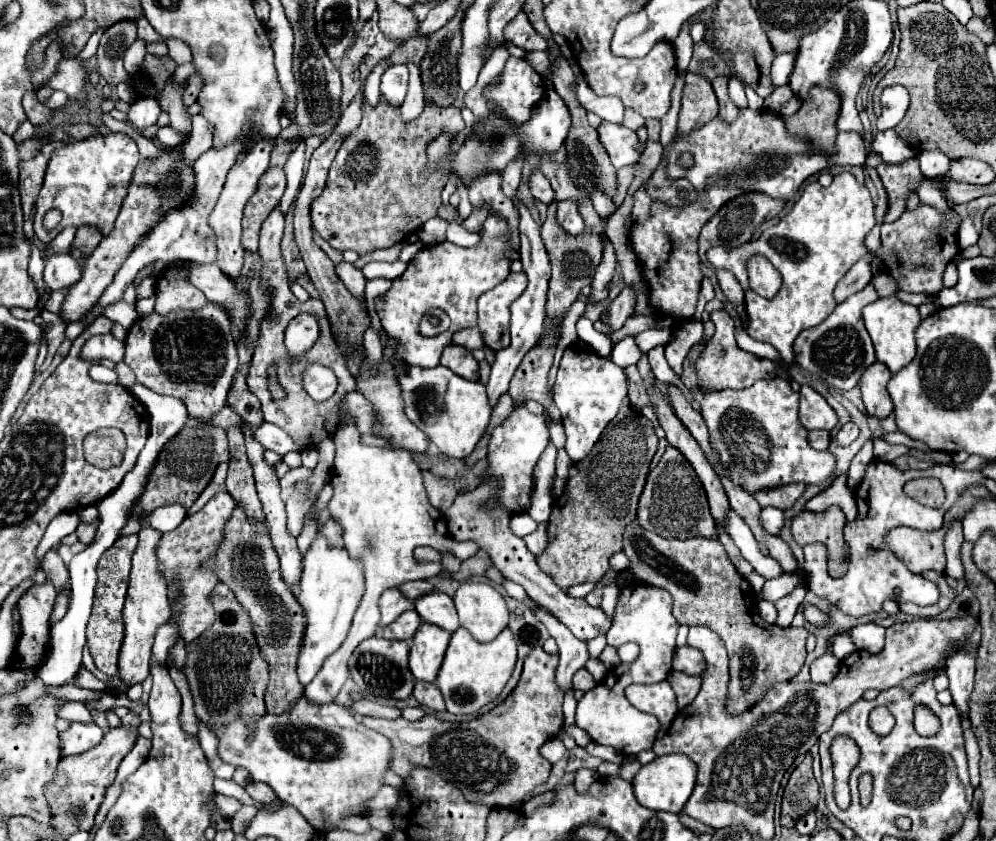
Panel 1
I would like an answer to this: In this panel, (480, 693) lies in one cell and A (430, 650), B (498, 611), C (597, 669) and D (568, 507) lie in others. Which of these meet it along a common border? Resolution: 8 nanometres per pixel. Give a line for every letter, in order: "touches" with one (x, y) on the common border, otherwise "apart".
A: touches (443, 658)
B: touches (478, 640)
C: apart
D: apart

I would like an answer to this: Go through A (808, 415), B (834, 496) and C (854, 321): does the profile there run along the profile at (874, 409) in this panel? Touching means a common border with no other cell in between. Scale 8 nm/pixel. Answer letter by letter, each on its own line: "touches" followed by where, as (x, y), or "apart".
A: apart
B: apart
C: touches (863, 372)

